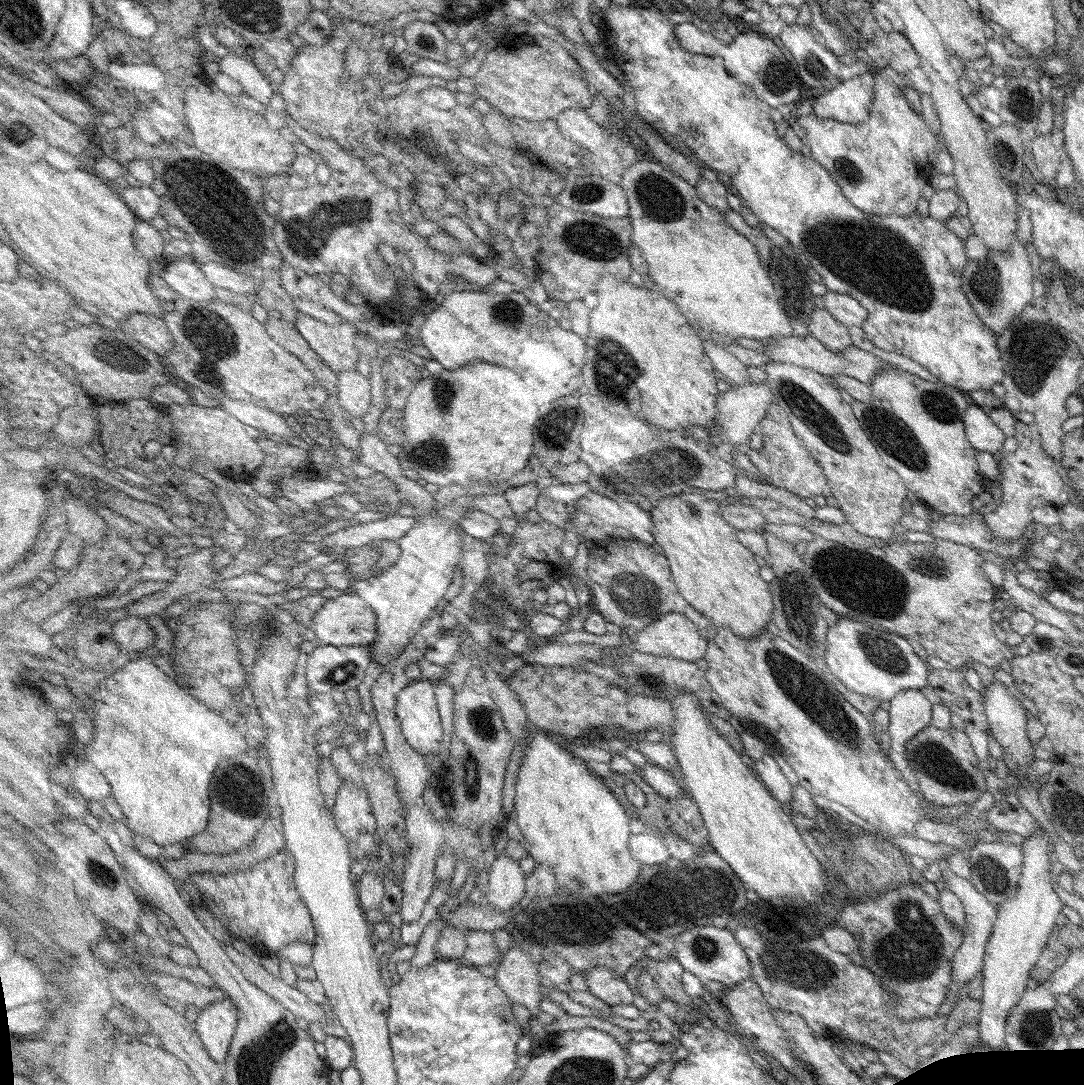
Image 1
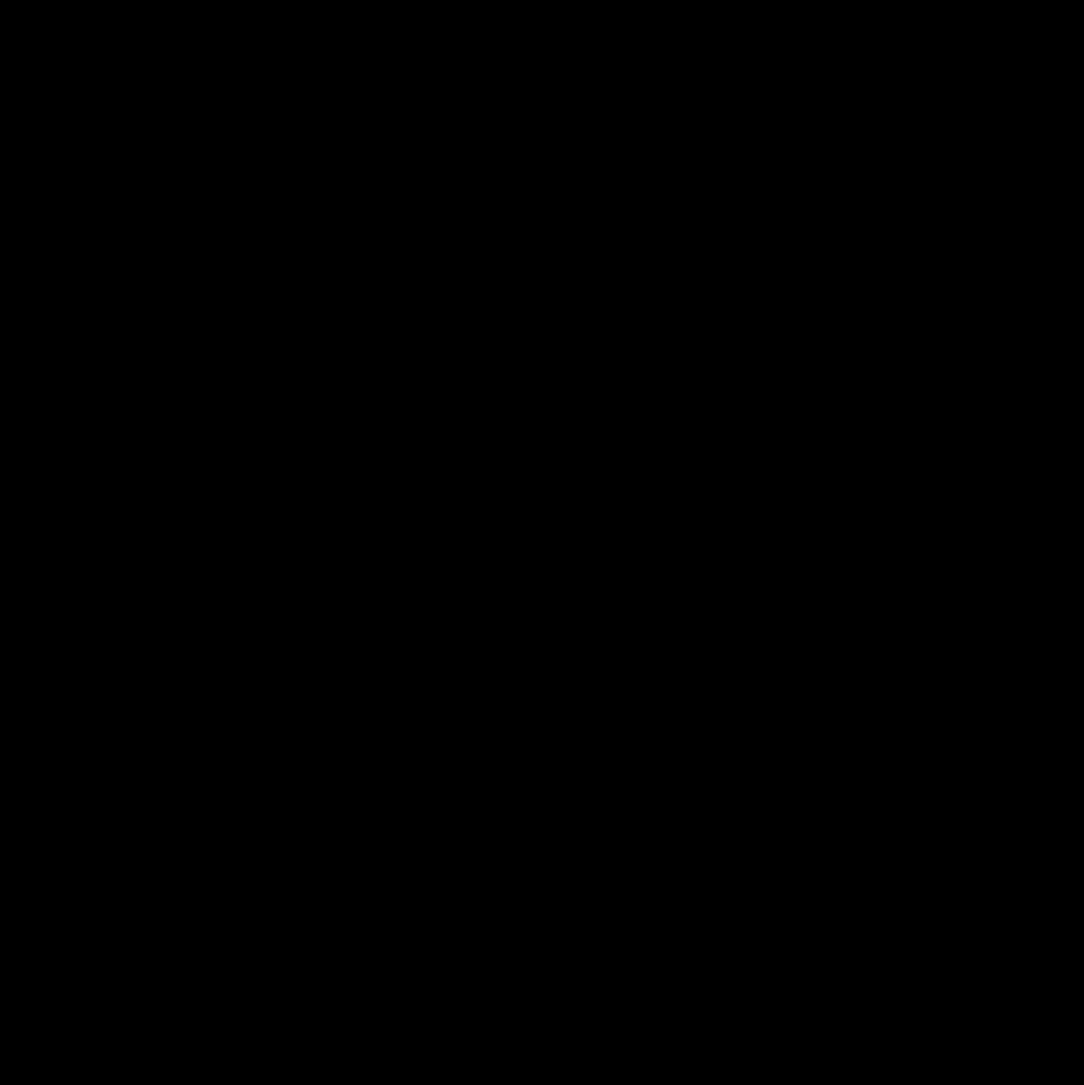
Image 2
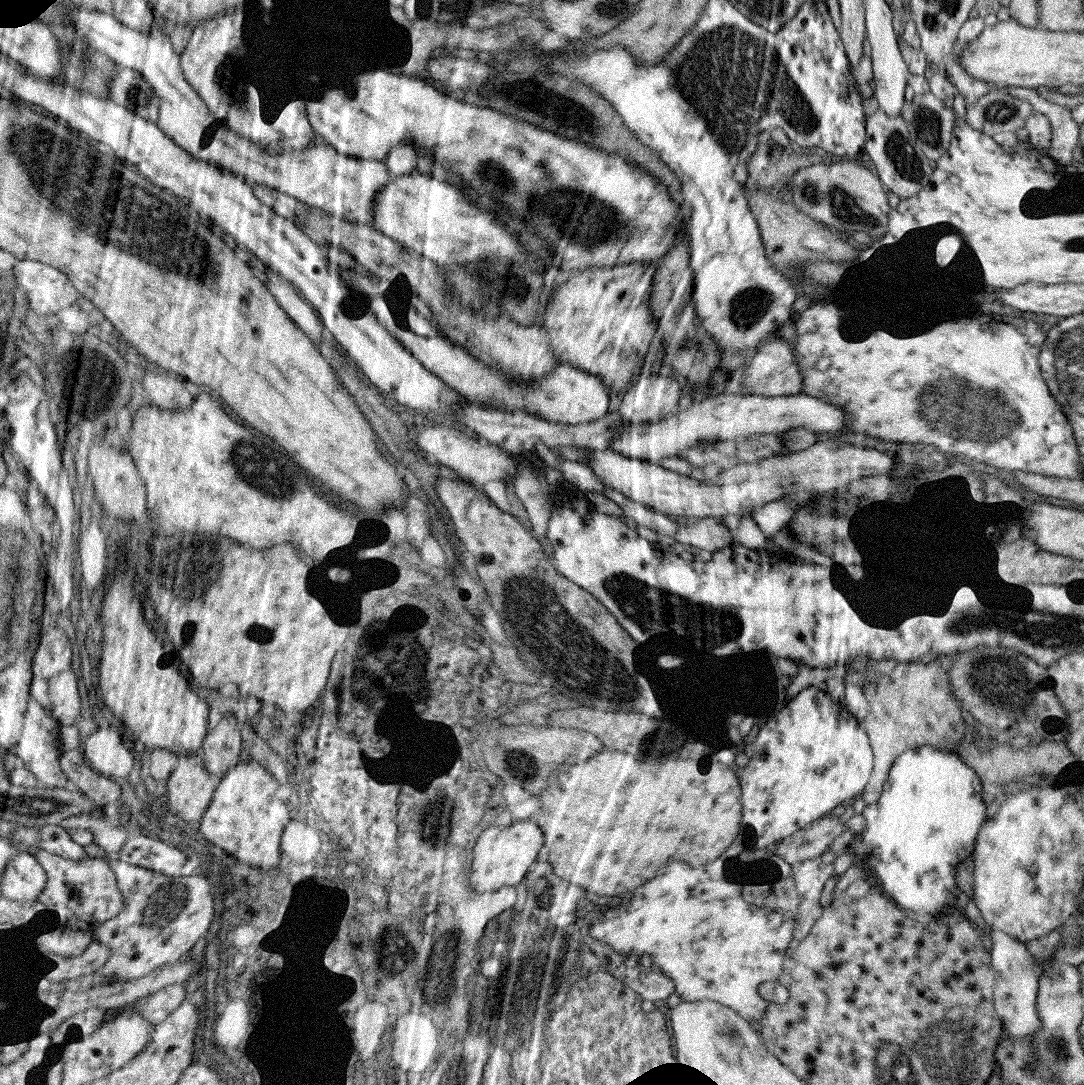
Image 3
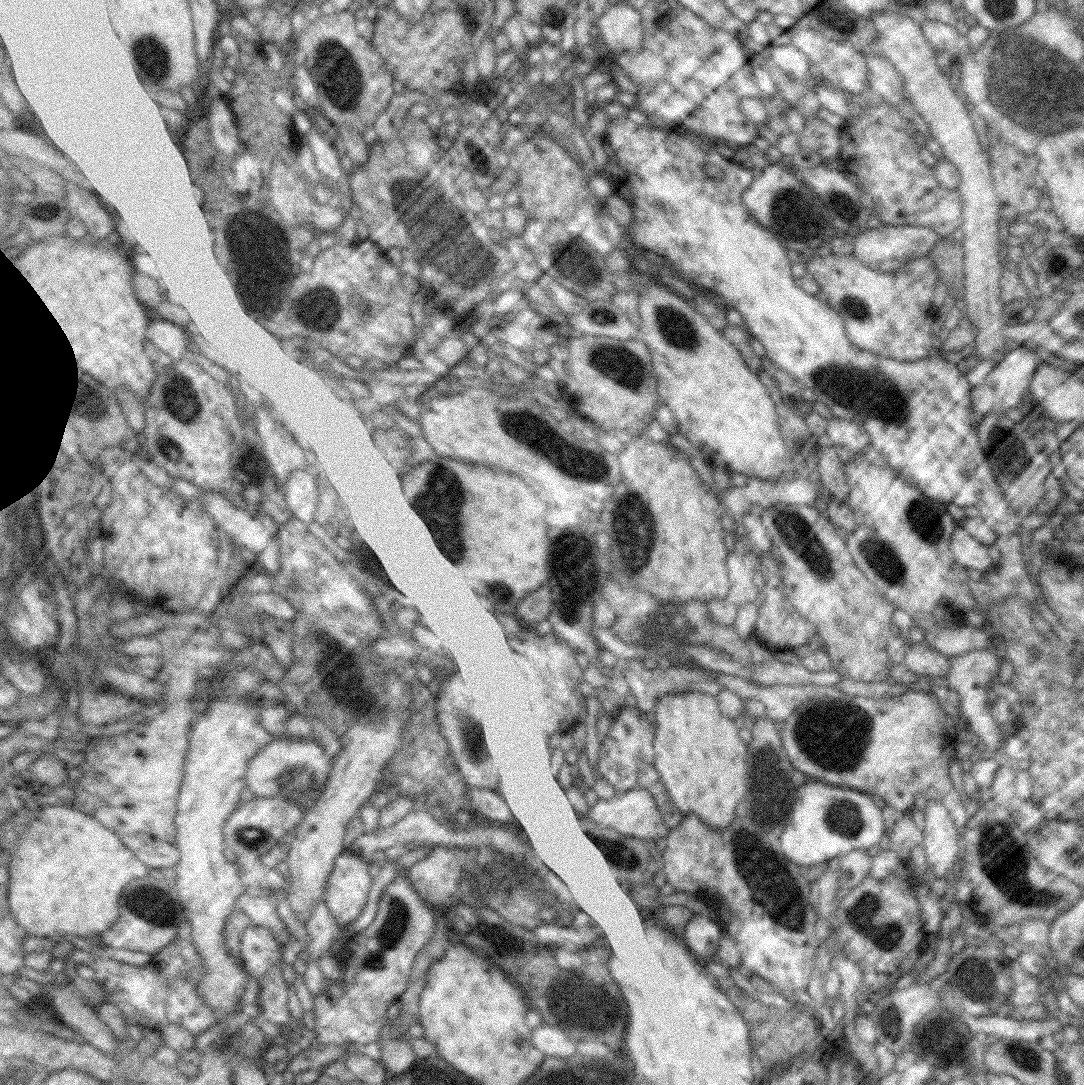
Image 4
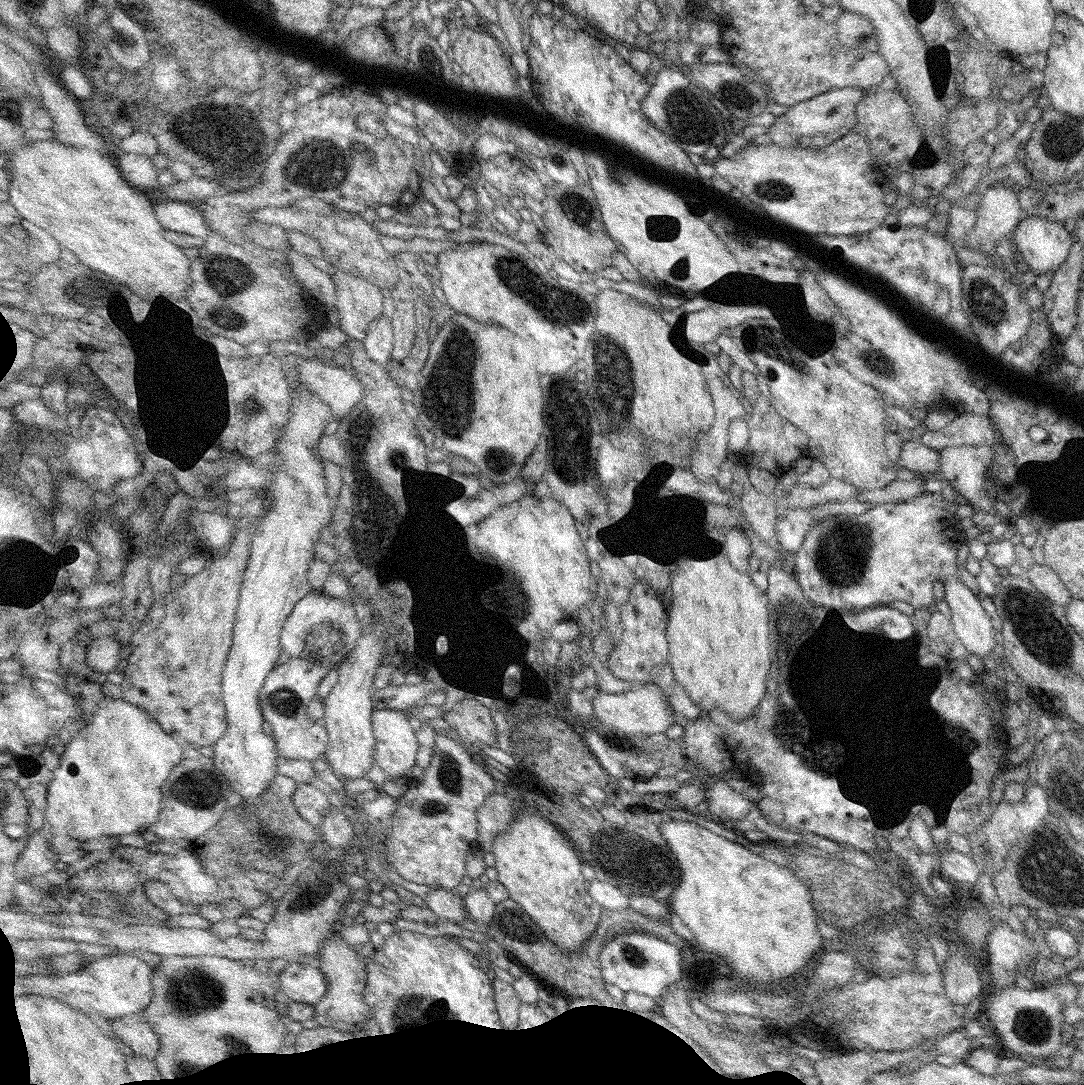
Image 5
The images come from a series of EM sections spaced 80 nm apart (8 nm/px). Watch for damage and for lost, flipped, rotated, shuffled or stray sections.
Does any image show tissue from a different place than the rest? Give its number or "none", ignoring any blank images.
3

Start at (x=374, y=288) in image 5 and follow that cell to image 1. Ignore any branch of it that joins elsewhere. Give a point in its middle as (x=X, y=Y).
(x=336, y=346)

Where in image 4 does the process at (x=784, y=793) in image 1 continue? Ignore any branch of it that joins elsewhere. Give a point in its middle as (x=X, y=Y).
(x=705, y=936)

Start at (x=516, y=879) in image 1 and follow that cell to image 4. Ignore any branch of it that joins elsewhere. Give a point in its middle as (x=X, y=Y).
(x=397, y=1056)

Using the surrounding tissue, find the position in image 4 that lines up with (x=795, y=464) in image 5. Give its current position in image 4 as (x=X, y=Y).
(x=798, y=649)

